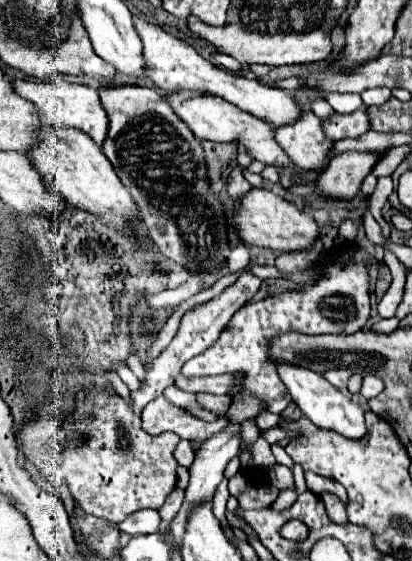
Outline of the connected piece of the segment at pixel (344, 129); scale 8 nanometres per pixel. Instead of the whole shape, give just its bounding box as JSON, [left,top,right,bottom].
[324,104,370,140]

